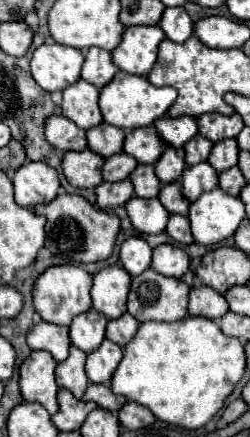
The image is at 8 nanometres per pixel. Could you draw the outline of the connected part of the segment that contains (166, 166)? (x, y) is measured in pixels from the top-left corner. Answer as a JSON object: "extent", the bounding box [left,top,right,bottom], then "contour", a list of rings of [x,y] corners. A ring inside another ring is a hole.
{"extent":[156,146,186,184],"contour":[[[166,146],[164,154],[162,154],[160,160],[156,162],[156,174],[158,174],[160,182],[162,182],[162,184],[176,182],[176,180],[182,176],[184,170],[186,170],[184,150],[182,150],[182,148]]]}

